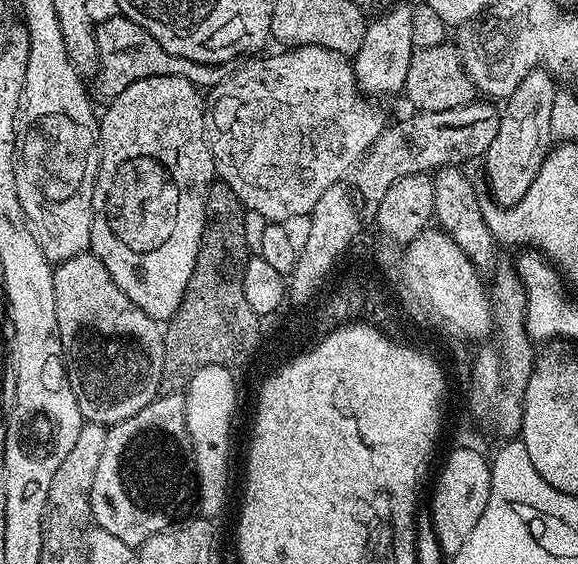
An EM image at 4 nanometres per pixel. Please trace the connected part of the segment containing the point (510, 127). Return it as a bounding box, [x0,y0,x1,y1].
[482,69,558,209]

